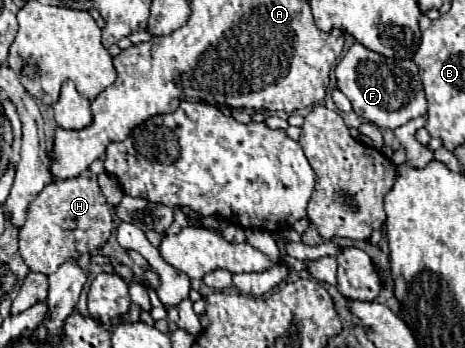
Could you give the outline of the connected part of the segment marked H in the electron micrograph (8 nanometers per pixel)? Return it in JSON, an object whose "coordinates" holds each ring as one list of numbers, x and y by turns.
{"coordinates":[[82,174,78,178,56,180,48,184,34,204,30,204,30,212,22,232,18,232,20,256,32,272,52,274,62,264,62,260,78,258,88,250,86,240,96,240,96,248,102,246,112,232,112,214,106,198,102,196,96,176]]}

